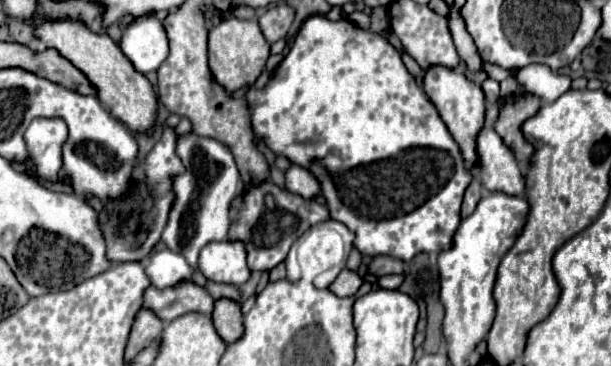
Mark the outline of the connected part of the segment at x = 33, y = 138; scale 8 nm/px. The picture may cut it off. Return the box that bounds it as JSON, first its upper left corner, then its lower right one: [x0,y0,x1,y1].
[23,117,67,183]

